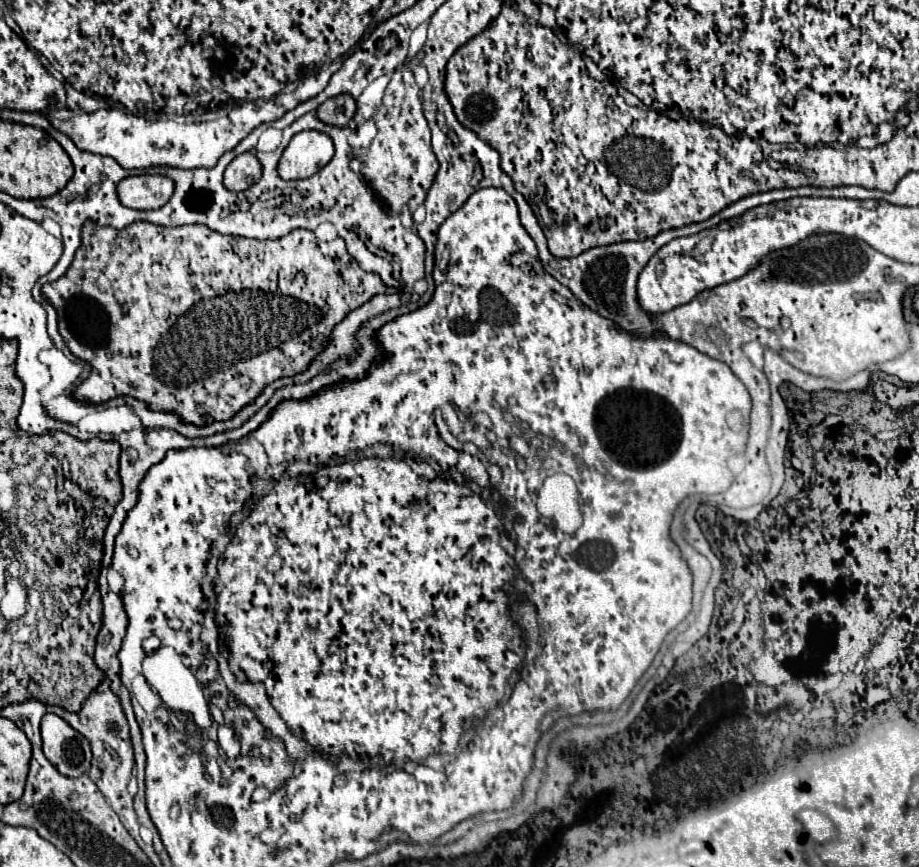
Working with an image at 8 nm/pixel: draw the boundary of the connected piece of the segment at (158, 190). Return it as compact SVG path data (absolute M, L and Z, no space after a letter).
M128 176L118 184L118 200L134 210L158 210L174 192L174 184L166 176Z

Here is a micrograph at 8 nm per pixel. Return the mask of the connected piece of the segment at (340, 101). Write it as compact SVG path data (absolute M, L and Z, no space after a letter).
M340 94L340 96L334 96L334 98L328 98L324 104L318 106L316 110L316 116L318 120L322 120L324 124L330 124L330 126L348 126L348 122L352 120L356 112L356 102L352 96L348 94Z

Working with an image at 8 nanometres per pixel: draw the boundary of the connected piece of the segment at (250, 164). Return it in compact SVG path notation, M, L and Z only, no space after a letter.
M244 152L226 166L224 186L232 192L244 192L260 180L260 174L262 174L262 166L258 158L250 152Z

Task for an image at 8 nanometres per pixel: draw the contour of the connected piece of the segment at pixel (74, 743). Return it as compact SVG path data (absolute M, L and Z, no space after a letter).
M46 714L40 724L42 748L52 766L64 776L82 776L90 770L90 744L68 722L56 714Z

